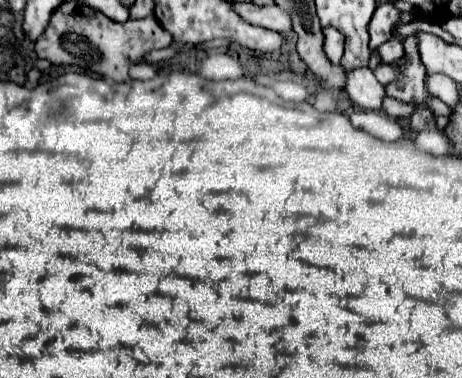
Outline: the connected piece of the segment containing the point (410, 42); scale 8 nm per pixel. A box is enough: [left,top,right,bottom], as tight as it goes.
[385,36,429,104]

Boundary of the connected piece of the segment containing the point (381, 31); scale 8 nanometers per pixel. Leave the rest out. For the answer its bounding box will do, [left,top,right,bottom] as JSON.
[369,2,401,50]

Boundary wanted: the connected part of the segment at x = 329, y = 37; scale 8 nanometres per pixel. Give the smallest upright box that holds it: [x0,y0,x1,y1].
[323,27,345,64]

